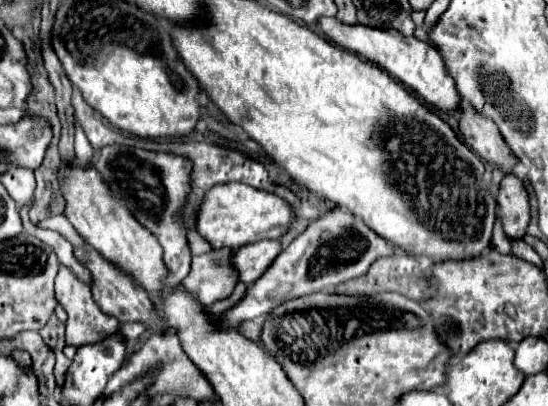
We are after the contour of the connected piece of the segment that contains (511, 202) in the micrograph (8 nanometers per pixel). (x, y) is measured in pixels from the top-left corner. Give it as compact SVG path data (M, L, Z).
M514 174L504 176L504 180L500 182L498 206L498 216L502 218L504 232L508 234L508 238L522 238L530 224L530 204L524 180Z

